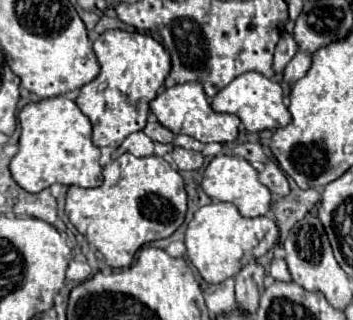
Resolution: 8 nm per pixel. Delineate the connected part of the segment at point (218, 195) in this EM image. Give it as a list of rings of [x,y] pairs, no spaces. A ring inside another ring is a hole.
[[[220,154],[212,158],[204,172],[204,192],[220,202],[232,202],[238,206],[240,214],[246,218],[256,218],[256,216],[266,216],[270,206],[272,206],[272,194],[270,190],[258,180],[258,170],[244,158],[238,156],[226,156]]]

